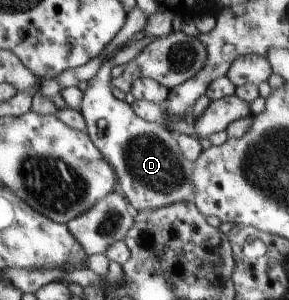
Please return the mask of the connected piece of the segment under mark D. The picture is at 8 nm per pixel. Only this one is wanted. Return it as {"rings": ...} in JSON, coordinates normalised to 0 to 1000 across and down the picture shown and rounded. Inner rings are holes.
{"rings":[[[502,120],[433,153],[391,197],[349,217],[339,247],[308,270],[308,290],[287,307],[277,380],[294,400],[294,440],[353,510],[353,520],[394,557],[408,590],[408,627],[446,673],[460,707],[529,703],[619,673],[668,670],[661,610],[668,543],[647,533],[616,493],[609,447],[581,440],[557,410],[512,407],[478,390],[436,337],[412,337],[388,313],[384,233],[429,217],[478,187],[526,137],[554,120]]]}

